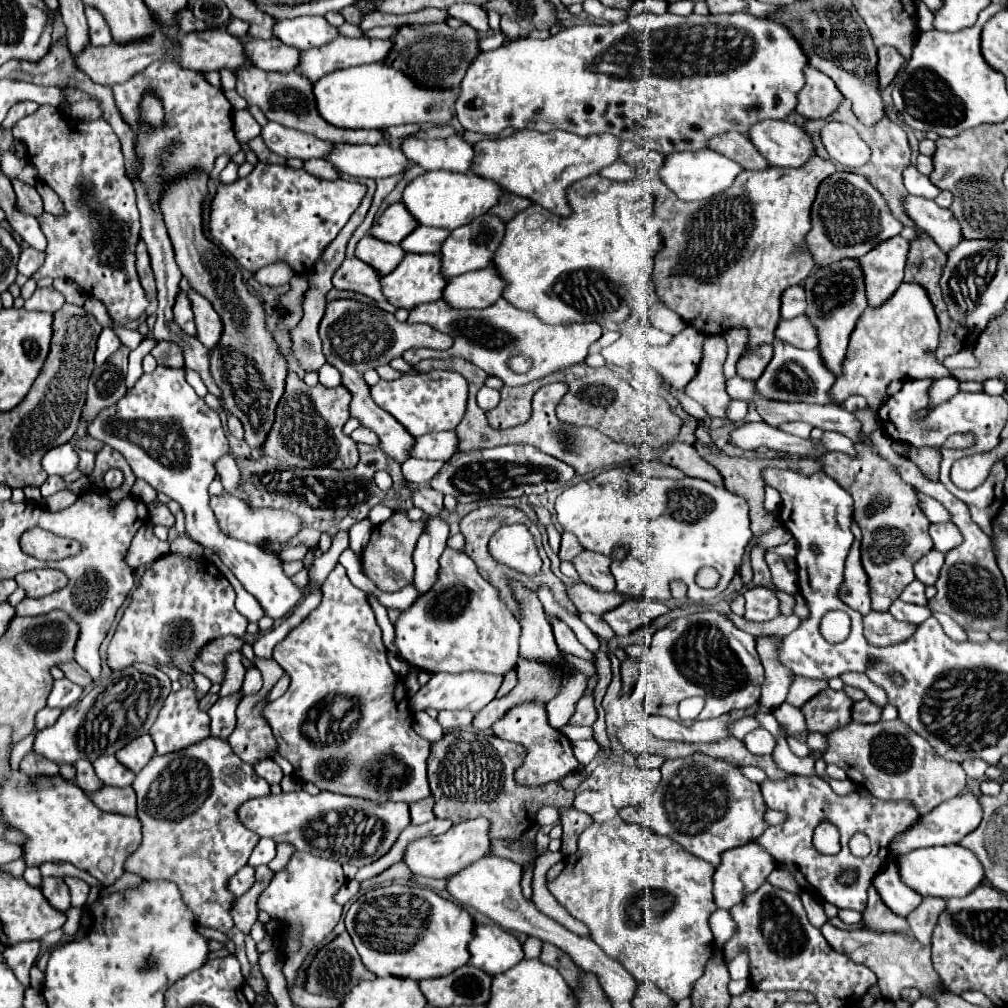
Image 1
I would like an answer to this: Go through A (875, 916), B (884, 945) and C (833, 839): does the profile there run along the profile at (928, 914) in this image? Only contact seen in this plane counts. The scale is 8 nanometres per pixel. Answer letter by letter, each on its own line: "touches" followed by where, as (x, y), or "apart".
A: touches (907, 923)
B: touches (917, 939)
C: apart

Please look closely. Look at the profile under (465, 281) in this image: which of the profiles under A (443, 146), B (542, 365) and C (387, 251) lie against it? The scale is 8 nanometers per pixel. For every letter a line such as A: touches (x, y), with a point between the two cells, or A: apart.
A: apart
B: touches (469, 308)
C: apart

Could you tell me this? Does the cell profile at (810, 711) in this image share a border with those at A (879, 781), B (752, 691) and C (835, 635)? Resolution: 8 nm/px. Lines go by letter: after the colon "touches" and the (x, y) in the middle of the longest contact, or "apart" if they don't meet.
A: touches (839, 728)
B: apart
C: apart

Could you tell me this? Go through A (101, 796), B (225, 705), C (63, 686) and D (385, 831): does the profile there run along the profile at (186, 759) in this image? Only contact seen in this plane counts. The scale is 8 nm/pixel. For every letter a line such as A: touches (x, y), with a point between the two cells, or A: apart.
A: touches (135, 799)
B: touches (217, 737)
C: apart
D: touches (243, 822)

